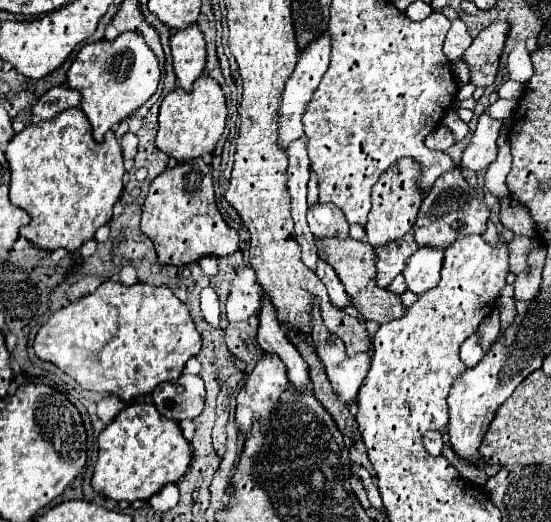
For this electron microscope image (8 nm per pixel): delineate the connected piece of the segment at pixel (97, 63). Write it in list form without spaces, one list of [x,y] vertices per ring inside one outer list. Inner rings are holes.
[[[127,31],[113,41],[103,39],[83,45],[71,69],[67,71],[67,83],[71,89],[81,91],[83,99],[79,107],[93,127],[93,139],[101,143],[103,135],[113,125],[129,117],[157,91],[159,75],[159,61],[147,47],[147,43],[143,43],[143,37]]]

